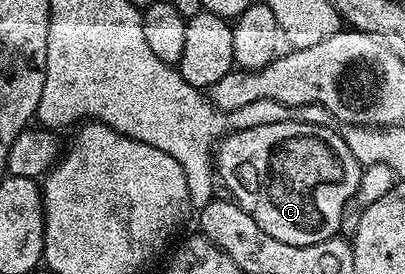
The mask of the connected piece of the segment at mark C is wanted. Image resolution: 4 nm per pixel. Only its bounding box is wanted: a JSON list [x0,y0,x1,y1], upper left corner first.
[214,118,365,246]

